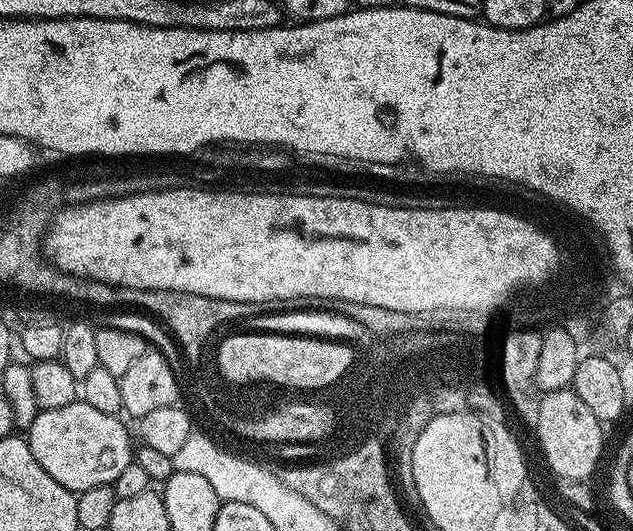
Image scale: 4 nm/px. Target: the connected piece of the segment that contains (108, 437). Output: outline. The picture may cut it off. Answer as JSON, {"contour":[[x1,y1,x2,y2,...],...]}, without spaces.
{"contour":[[80,399,67,403,67,407,40,410,27,430,31,455,39,467,63,487,74,493,87,491,87,487,112,485,119,474,135,461,135,441,129,438,120,416,104,413]]}

